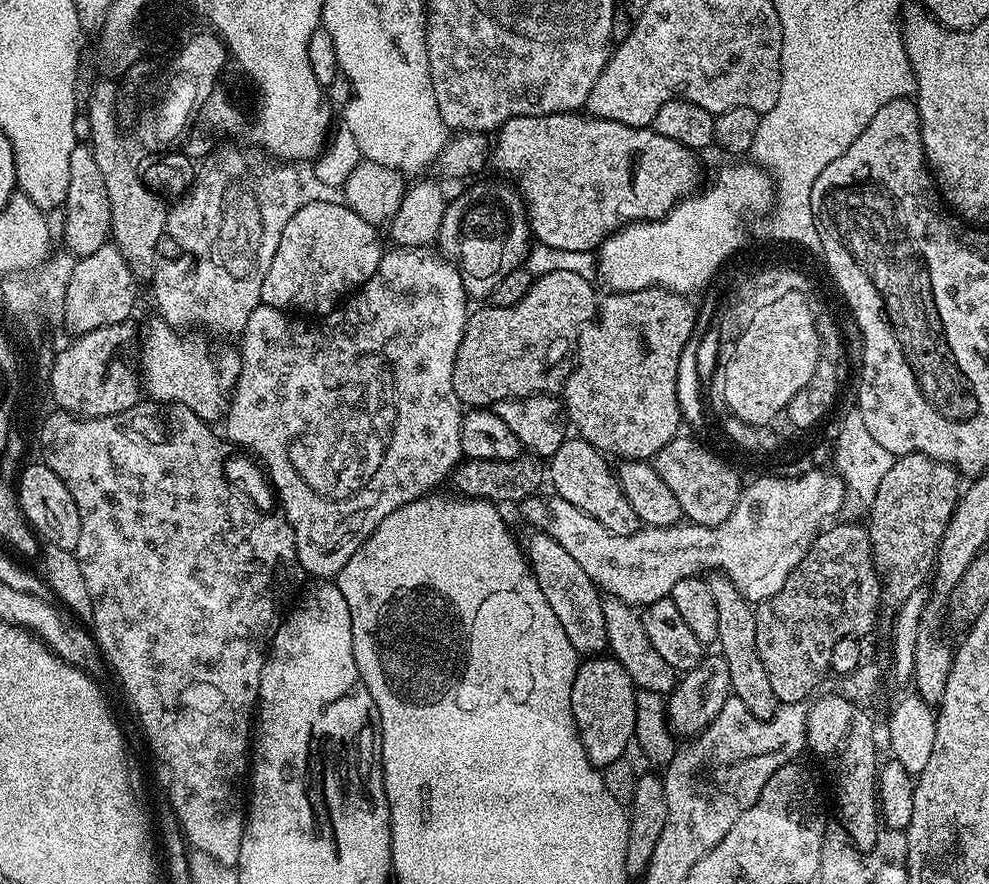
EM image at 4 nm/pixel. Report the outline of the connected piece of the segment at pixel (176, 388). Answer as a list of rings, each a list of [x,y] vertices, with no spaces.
[[[153,318],[142,328],[142,339],[138,344],[138,375],[143,391],[147,395],[149,392],[153,401],[163,402],[165,405],[190,406],[190,410],[194,410],[198,418],[216,422],[219,416],[221,419],[227,413],[230,393],[236,387],[236,379],[240,373],[240,358],[235,347],[215,356],[211,346],[203,338],[205,339],[200,334],[185,334],[169,326],[165,320]]]

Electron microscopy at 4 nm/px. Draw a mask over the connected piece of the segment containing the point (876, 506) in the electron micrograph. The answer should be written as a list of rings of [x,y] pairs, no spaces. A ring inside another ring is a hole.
[[[911,452],[893,459],[886,478],[882,478],[874,494],[874,502],[866,517],[868,537],[872,543],[872,557],[877,572],[882,574],[882,600],[889,609],[900,607],[914,590],[925,587],[936,567],[936,551],[940,549],[942,534],[956,509],[962,491],[962,477],[952,465],[938,462],[921,452]]]

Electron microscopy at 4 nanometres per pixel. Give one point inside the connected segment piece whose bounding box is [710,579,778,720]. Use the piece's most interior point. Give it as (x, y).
(737, 638)

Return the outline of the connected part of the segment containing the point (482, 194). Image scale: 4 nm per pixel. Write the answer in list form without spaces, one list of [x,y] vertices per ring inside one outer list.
[[[476,184],[461,196],[453,195],[449,199],[446,214],[442,214],[438,248],[456,265],[469,297],[488,298],[502,276],[527,261],[533,240],[524,201],[515,187],[487,188]]]

